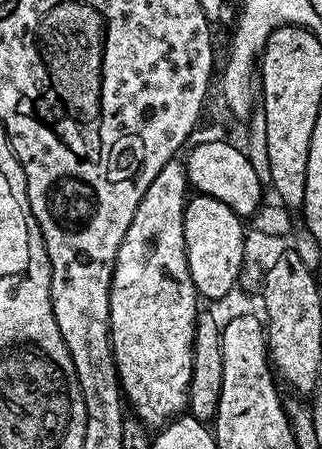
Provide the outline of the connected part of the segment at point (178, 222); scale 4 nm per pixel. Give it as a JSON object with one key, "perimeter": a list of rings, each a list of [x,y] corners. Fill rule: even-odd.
{"perimeter":[[[172,160],[164,164],[156,180],[148,184],[148,192],[144,192],[136,208],[136,216],[132,216],[132,224],[128,224],[128,232],[124,232],[110,285],[110,347],[114,350],[118,384],[129,409],[131,406],[134,409],[131,411],[150,428],[161,428],[186,410],[188,388],[192,380],[194,329],[200,317],[200,295],[194,287],[186,255],[186,190],[185,161]]]}

